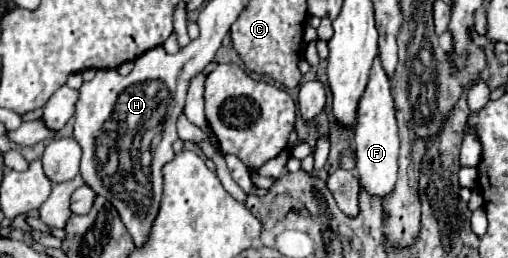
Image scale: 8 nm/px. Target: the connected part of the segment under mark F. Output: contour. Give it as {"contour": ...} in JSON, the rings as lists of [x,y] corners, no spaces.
{"contour":[[[380,58],[373,60],[368,86],[358,104],[358,124],[354,130],[356,142],[356,170],[362,188],[374,198],[386,198],[392,194],[398,176],[398,126],[394,118],[394,100],[386,72],[382,70]]]}

